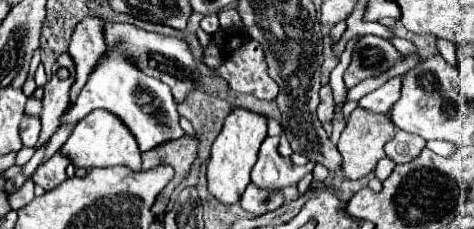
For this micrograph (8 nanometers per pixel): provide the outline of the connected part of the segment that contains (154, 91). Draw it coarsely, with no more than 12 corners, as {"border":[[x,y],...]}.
{"border":[[123,55],[99,59],[61,125],[119,115],[141,151],[179,139],[167,85]]}

